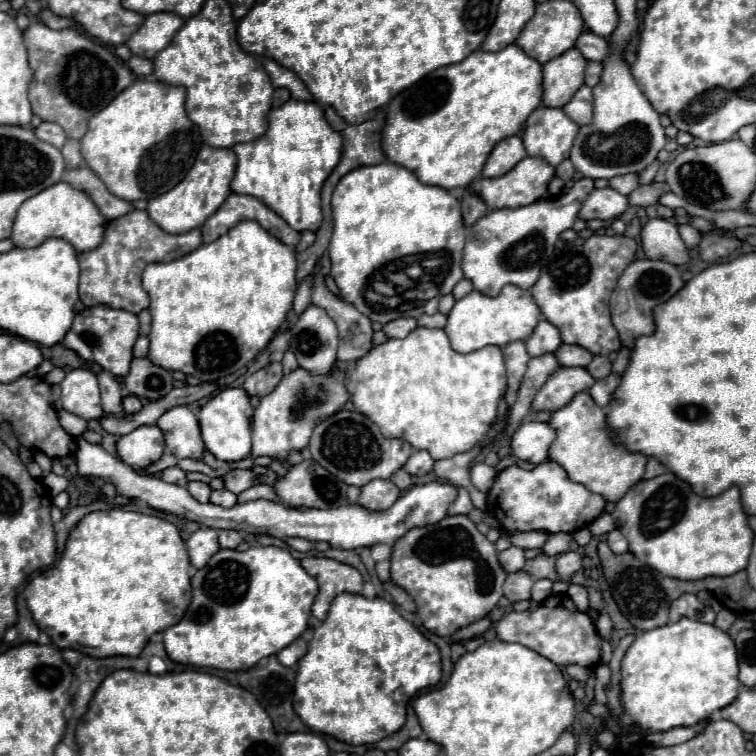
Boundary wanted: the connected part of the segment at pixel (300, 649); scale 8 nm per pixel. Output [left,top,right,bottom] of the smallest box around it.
[278,638,306,666]

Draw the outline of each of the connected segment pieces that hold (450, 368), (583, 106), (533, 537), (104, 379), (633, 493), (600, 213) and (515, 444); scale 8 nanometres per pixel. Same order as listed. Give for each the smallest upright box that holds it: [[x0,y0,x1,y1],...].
[[348,328,506,460],[562,84,592,126],[502,530,548,548],[98,372,126,418],[612,472,754,580],[578,188,628,220],[512,422,556,464]]

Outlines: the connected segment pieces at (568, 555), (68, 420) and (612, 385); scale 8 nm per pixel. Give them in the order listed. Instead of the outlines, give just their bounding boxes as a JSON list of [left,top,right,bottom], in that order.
[[556,552,582,580],[58,410,86,438],[588,374,620,408]]

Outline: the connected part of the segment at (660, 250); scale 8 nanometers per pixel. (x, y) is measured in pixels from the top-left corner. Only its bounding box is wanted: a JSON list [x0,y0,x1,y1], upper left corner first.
[642,218,688,266]

